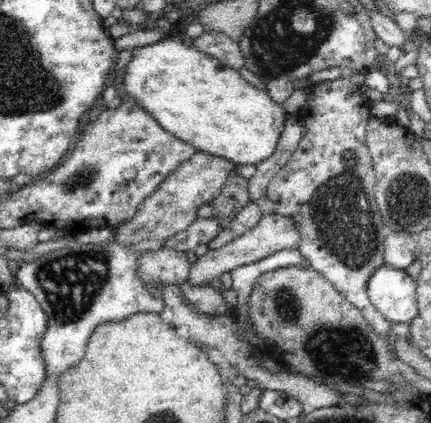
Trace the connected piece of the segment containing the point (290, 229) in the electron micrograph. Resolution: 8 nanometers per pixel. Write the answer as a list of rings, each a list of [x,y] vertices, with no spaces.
[[[277,213],[265,214],[253,229],[249,229],[241,237],[233,239],[231,243],[219,249],[213,249],[213,251],[209,249],[203,256],[197,258],[195,263],[190,264],[184,280],[192,287],[209,287],[211,280],[220,278],[226,271],[265,259],[281,249],[298,249],[297,228],[294,227],[293,220],[288,217]]]

